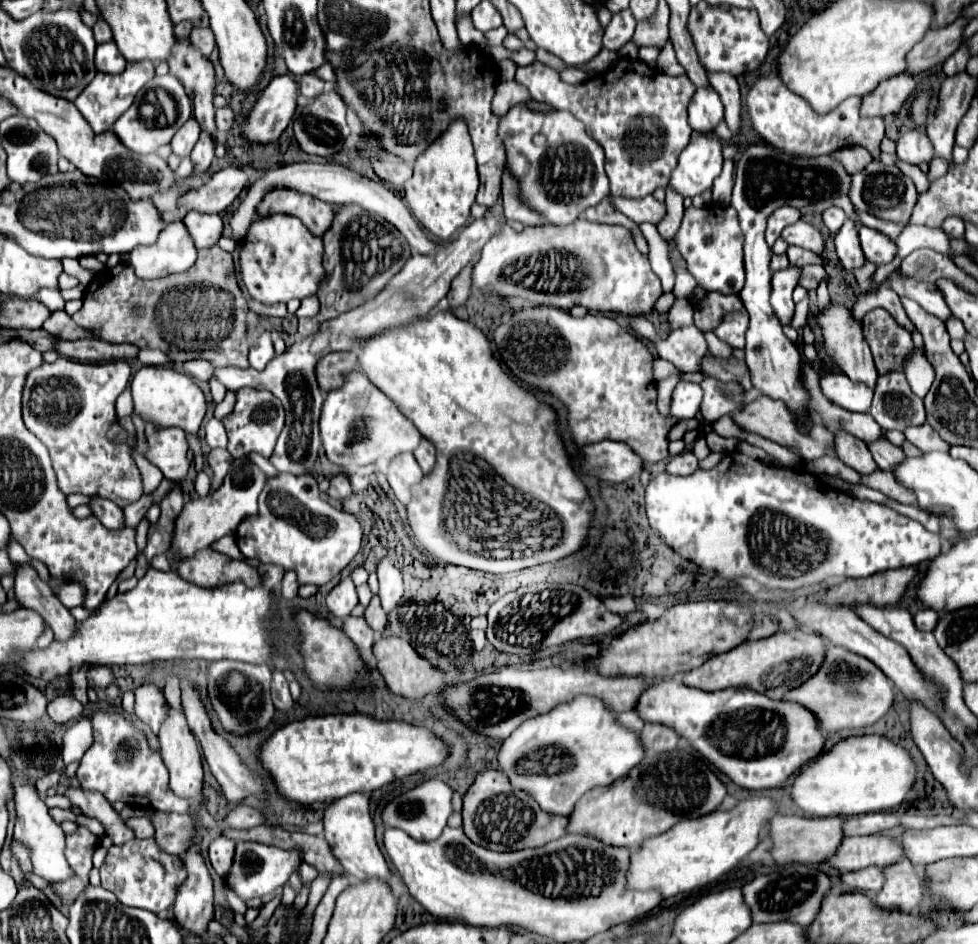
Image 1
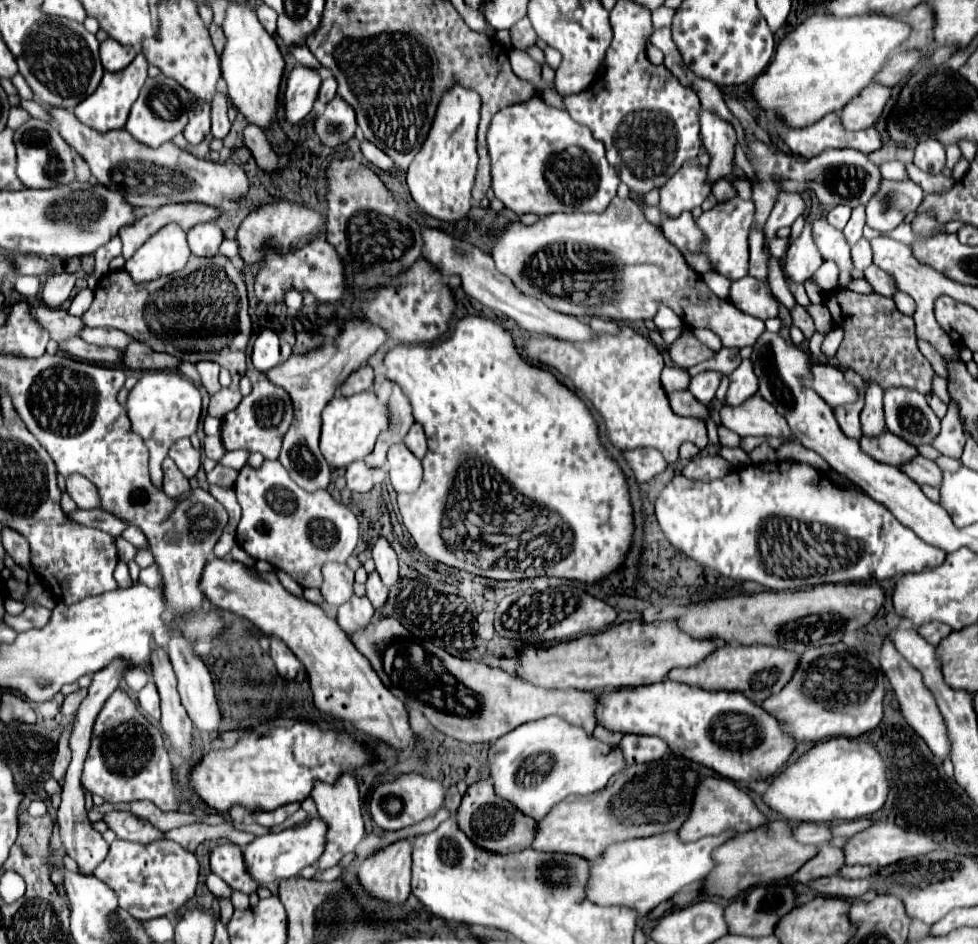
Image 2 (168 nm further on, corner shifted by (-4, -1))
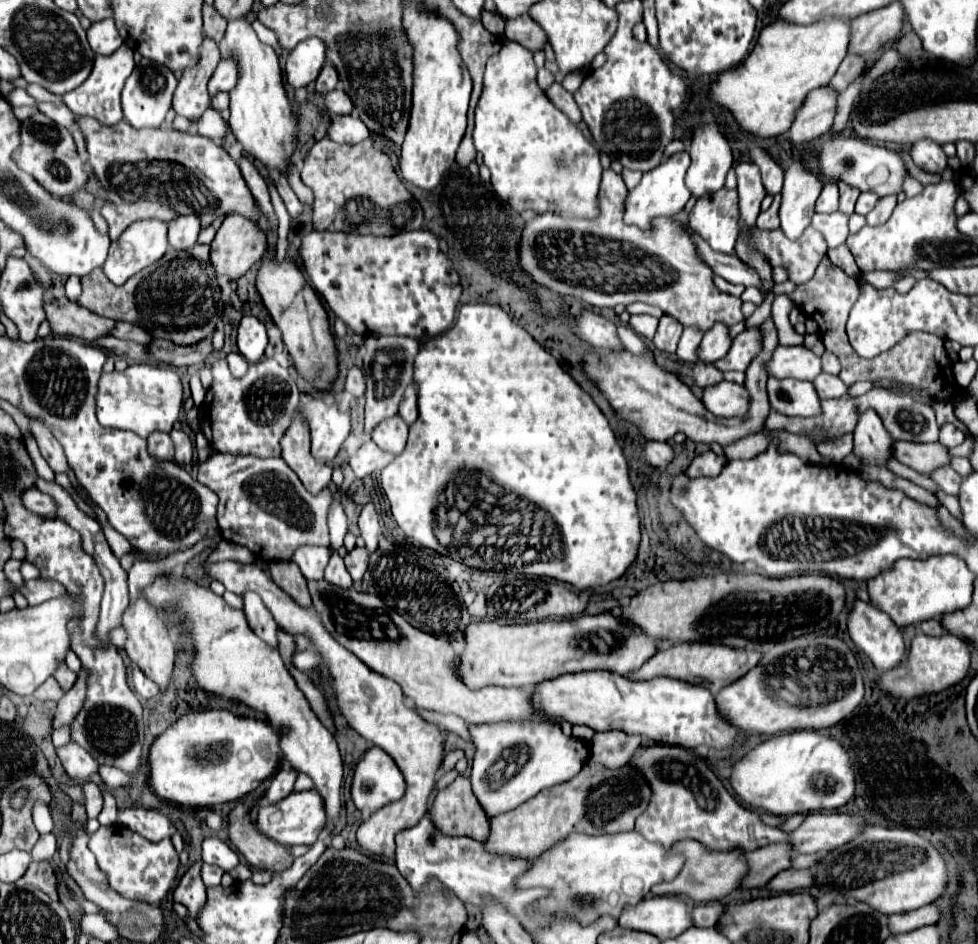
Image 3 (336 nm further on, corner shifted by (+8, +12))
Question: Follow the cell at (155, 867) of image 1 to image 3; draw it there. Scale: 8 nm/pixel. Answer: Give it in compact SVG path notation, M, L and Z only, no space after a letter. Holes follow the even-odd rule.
M111 824L101 826L95 834L91 834L89 850L95 854L99 870L107 874L109 886L123 898L159 904L171 890L173 880L177 878L179 854L173 848L171 838L163 838L161 842L149 842L147 838L135 834L125 826Z

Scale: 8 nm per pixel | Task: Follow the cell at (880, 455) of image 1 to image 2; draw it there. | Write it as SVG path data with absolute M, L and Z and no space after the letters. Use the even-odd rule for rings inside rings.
M917 455L907 465L903 465L901 471L907 473L911 479L915 479L919 485L931 485L931 487L939 489L941 481L943 481L943 471L937 467L937 463L931 459L925 459L921 455Z

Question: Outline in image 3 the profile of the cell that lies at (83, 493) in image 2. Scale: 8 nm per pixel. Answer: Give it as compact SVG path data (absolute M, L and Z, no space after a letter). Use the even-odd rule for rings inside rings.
M31 420L29 422L29 430L33 432L37 444L39 444L39 450L43 454L43 458L47 460L47 464L51 466L51 470L55 474L67 474L69 466L67 466L67 458L63 454L63 448L59 446L59 442L55 442L55 438L51 436L51 432L43 426L43 422L39 420Z

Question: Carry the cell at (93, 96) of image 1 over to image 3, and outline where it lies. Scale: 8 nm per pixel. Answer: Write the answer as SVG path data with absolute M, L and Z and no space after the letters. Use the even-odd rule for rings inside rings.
M123 44L115 54L111 56L97 56L95 58L95 64L93 64L93 70L89 74L89 78L75 90L67 92L63 96L63 102L67 104L67 108L77 114L77 116L91 116L95 120L99 120L101 124L105 126L111 126L111 124L117 124L119 120L123 120L123 112L121 112L121 90L125 86L125 80L129 78L131 70L135 68L135 62L133 62L133 50Z

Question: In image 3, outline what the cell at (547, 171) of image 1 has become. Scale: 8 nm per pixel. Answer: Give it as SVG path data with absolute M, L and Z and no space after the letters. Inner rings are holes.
M515 42L503 44L501 52L489 58L485 68L483 92L475 108L473 144L483 156L483 164L491 170L491 184L495 192L517 212L525 208L531 208L535 212L563 210L567 216L595 218L599 214L597 192L603 172L599 150L583 136L575 122L571 122L561 110L551 104L551 100L539 88L535 74L537 66L533 64L533 52Z

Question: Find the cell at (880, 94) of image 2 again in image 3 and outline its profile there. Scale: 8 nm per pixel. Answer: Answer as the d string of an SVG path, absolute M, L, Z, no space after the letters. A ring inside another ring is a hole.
M827 86L813 90L807 96L805 104L799 108L791 128L785 134L781 134L779 140L801 144L801 142L809 142L819 136L825 136L831 130L837 114L837 98L839 98L839 92Z

